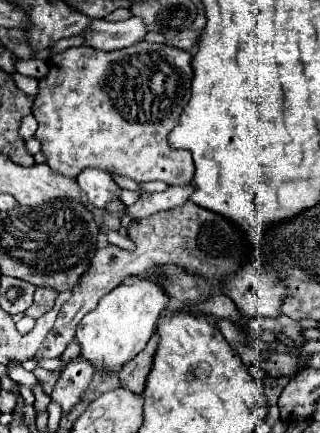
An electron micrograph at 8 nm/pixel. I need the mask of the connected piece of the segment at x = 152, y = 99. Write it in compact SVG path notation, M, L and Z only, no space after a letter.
M138 42L132 44L130 48L122 48L122 50L112 50L112 52L102 52L102 50L94 50L94 48L86 48L86 46L78 46L78 48L68 48L62 54L56 54L50 60L50 72L48 76L44 76L38 82L38 94L34 100L34 116L38 120L38 130L36 130L36 138L40 138L42 142L42 152L46 154L46 164L62 176L70 176L74 178L82 168L100 168L106 172L118 172L126 178L132 178L134 182L148 182L148 180L160 180L166 182L168 186L184 186L192 182L192 174L194 174L194 164L192 164L192 156L190 152L178 152L172 150L166 142L168 132L174 128L174 124L178 124L178 118L182 114L182 108L186 106L186 102L190 100L190 80L192 80L192 70L190 70L190 54L166 44L150 44L150 42Z

